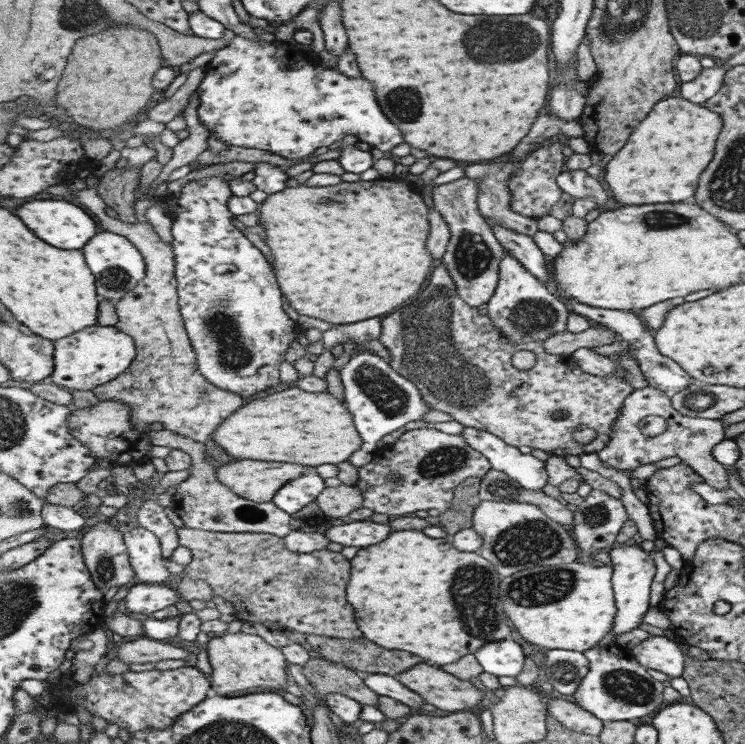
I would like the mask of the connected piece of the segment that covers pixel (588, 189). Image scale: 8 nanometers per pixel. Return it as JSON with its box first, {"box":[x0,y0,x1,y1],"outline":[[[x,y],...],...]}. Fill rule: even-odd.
{"box":[557,169,607,208],"outline":[[[565,169],[557,178],[557,183],[565,193],[572,194],[575,198],[592,197],[593,200],[599,200],[596,208],[604,208],[607,200],[607,192],[601,188],[601,184],[585,174],[585,170]]]}

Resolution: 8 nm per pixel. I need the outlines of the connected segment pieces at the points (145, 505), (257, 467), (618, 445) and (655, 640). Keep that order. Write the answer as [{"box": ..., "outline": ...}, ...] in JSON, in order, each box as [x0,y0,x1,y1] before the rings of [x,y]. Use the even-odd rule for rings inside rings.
[{"box":[137,499,182,560],"outline":[[[151,499],[142,502],[137,514],[138,526],[151,529],[159,536],[163,547],[163,560],[169,559],[182,544],[179,542],[177,527],[165,512],[165,505],[161,505],[159,499]]]},{"box":[217,459,313,503],"outline":[[[234,459],[225,465],[217,467],[217,478],[229,486],[231,490],[236,491],[237,494],[258,503],[271,502],[276,494],[287,485],[289,481],[295,481],[301,477],[307,469],[313,466],[303,466],[303,464],[287,464],[287,462],[259,462],[258,460],[239,460]]]},{"box":[595,386,727,490],"outline":[[[647,386],[643,389],[633,388],[623,400],[623,406],[619,410],[611,437],[607,444],[595,452],[602,464],[620,471],[628,472],[643,466],[643,464],[654,463],[668,456],[677,456],[680,462],[693,469],[701,476],[703,482],[719,490],[727,486],[725,467],[713,459],[711,450],[715,444],[725,439],[723,430],[725,425],[720,419],[698,419],[683,416],[675,410],[670,403],[669,394]],[[647,416],[659,416],[665,420],[665,430],[655,436],[645,436],[639,428],[639,422]]]},{"box":[629,635,684,679],"outline":[[[653,635],[629,649],[641,666],[651,668],[657,673],[663,672],[669,679],[681,677],[684,656],[675,641],[665,636]]]}]

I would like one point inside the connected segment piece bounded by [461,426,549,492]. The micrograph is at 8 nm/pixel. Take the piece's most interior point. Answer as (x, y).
(531, 472)

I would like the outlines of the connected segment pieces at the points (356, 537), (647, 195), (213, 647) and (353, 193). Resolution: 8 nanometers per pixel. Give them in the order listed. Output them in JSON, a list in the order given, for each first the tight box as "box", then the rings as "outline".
[{"box":[325,520,393,548],"outline":[[[370,520],[359,522],[342,521],[339,526],[331,527],[325,531],[325,535],[333,542],[342,546],[357,546],[367,548],[373,544],[379,544],[393,534],[393,528],[388,524],[375,524]]]},{"box":[605,97,721,206],"outline":[[[666,97],[656,102],[653,108],[649,110],[649,118],[645,118],[645,122],[641,122],[641,126],[637,126],[637,134],[633,134],[633,138],[629,138],[629,146],[625,146],[625,150],[621,150],[621,154],[615,153],[607,162],[605,167],[605,184],[612,191],[614,202],[619,202],[622,206],[641,206],[641,204],[663,204],[663,202],[681,202],[689,196],[693,196],[695,188],[697,188],[697,178],[703,172],[703,168],[709,164],[711,156],[713,156],[713,146],[717,140],[717,134],[721,130],[721,120],[713,111],[709,112],[702,105],[696,105],[681,97]]]},{"box":[206,633,287,697],"outline":[[[226,633],[223,636],[212,636],[206,644],[208,660],[212,667],[212,688],[213,693],[233,697],[266,692],[281,692],[287,687],[287,662],[282,648],[271,646],[267,640],[255,634]]]},{"box":[258,176,433,325],"outline":[[[384,176],[372,181],[343,182],[335,186],[312,187],[297,185],[296,187],[287,187],[281,192],[268,195],[267,198],[258,206],[260,212],[260,224],[265,228],[268,236],[268,247],[275,254],[275,268],[277,268],[277,278],[281,282],[281,290],[291,307],[299,314],[306,317],[320,319],[327,323],[337,325],[362,322],[371,318],[383,317],[383,314],[391,315],[395,313],[395,308],[407,302],[409,298],[416,298],[419,292],[427,284],[427,276],[433,268],[433,256],[427,250],[427,238],[430,238],[429,206],[425,204],[423,196],[415,186],[409,186],[409,183],[399,180],[399,178],[385,178]]]}]

